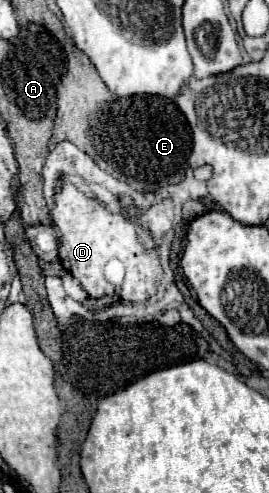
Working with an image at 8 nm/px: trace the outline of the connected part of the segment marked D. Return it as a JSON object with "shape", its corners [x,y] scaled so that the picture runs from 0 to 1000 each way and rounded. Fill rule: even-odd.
{"shape":[[[230,369],[193,406],[201,418],[186,422],[186,438],[223,467],[223,531],[238,548],[305,576],[305,584],[327,592],[327,604],[372,609],[446,592],[454,609],[543,613],[580,596],[587,572],[602,568],[602,531],[587,515],[543,507],[535,491],[520,491],[506,458],[543,458],[572,487],[595,487],[610,475],[625,475],[647,454],[647,414],[632,402],[543,422],[535,438],[513,434],[498,418],[461,418],[446,430],[409,430],[364,402],[320,398],[268,369]]]}

